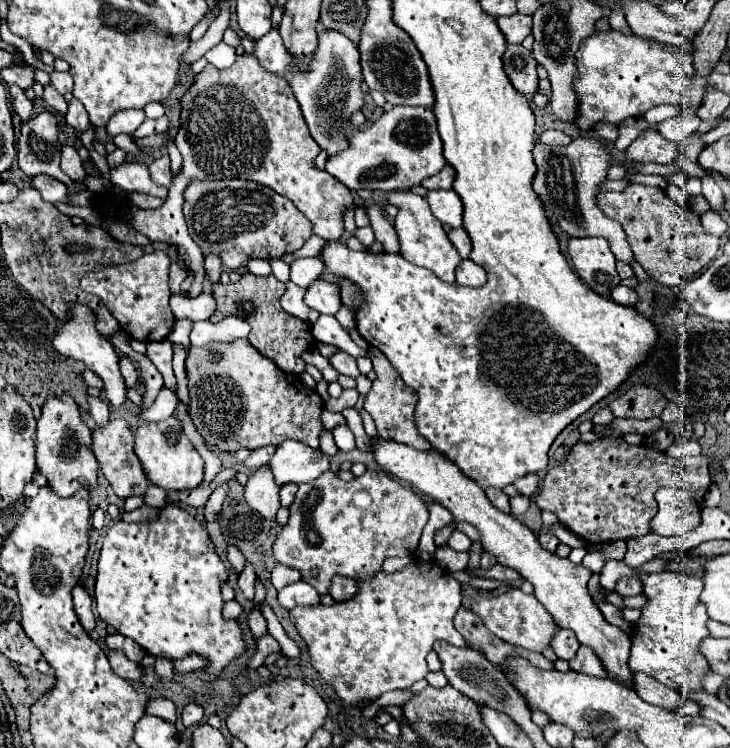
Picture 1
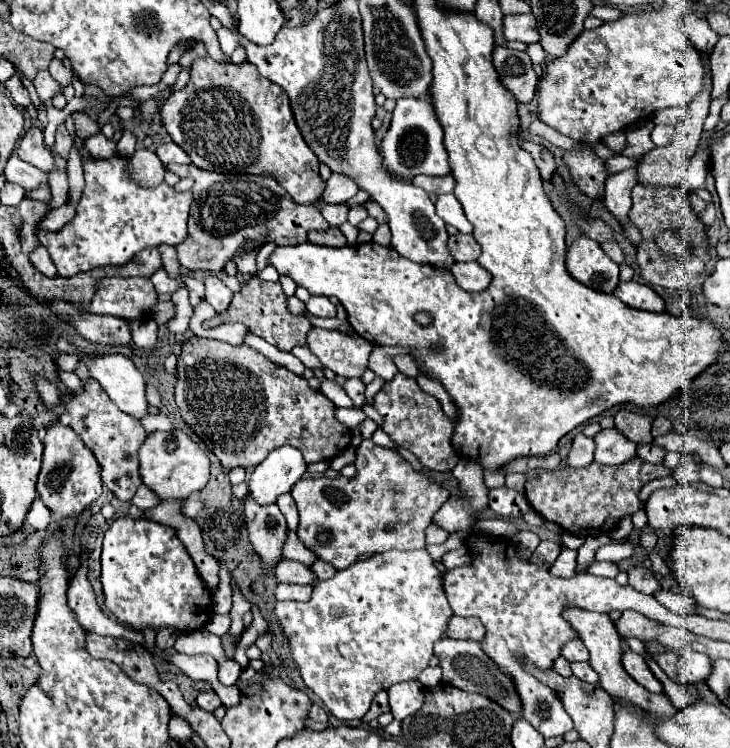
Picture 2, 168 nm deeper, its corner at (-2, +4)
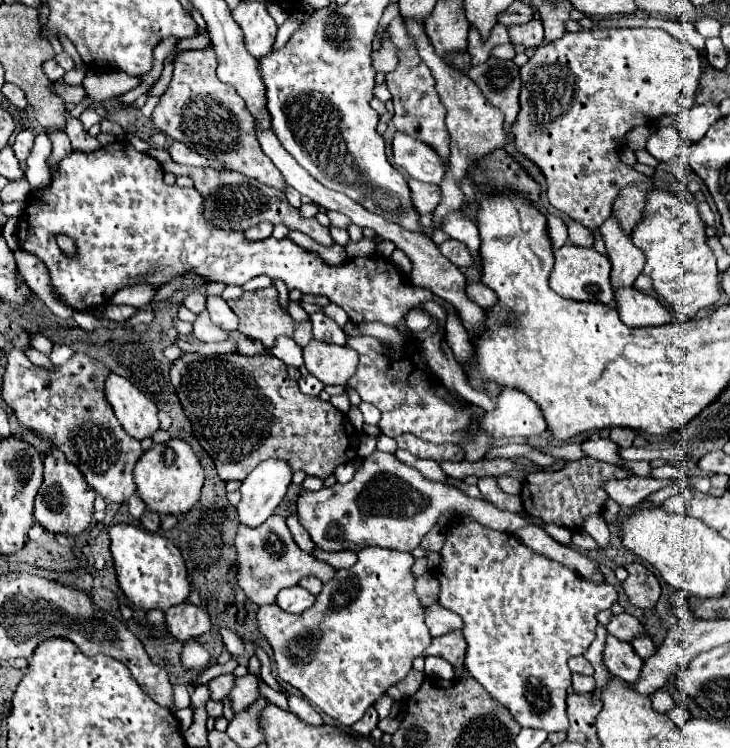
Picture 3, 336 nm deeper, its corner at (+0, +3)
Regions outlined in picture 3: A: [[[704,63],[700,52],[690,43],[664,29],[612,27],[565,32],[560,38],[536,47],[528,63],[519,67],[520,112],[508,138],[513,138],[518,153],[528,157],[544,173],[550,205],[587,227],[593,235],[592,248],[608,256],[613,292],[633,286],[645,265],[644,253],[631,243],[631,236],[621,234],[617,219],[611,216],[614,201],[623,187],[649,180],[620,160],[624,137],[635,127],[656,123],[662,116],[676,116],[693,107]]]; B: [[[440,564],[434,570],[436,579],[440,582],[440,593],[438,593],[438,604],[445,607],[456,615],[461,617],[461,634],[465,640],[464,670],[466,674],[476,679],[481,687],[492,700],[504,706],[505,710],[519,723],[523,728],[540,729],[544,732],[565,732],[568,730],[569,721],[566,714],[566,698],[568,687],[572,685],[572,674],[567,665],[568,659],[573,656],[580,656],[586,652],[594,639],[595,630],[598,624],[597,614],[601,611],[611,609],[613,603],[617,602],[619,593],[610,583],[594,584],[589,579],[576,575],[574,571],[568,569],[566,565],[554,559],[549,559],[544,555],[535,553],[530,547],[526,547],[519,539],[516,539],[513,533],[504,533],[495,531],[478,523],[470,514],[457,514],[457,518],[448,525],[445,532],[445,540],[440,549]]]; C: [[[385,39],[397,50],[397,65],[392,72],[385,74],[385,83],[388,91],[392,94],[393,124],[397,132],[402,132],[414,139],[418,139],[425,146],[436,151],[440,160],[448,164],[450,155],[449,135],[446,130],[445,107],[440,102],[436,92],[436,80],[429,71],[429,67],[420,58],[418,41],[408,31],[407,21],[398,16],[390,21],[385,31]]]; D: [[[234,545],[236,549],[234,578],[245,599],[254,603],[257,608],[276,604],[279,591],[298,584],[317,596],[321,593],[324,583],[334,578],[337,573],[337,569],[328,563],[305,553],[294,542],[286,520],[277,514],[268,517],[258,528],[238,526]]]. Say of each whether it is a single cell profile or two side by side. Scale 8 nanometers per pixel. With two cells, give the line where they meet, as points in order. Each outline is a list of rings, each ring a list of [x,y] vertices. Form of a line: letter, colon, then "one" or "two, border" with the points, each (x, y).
A: two, border (611, 217), (598, 228), (604, 241), (604, 250), (607, 255)
B: one
C: one
D: two, border (299, 583), (306, 575), (310, 574), (316, 576), (323, 583)

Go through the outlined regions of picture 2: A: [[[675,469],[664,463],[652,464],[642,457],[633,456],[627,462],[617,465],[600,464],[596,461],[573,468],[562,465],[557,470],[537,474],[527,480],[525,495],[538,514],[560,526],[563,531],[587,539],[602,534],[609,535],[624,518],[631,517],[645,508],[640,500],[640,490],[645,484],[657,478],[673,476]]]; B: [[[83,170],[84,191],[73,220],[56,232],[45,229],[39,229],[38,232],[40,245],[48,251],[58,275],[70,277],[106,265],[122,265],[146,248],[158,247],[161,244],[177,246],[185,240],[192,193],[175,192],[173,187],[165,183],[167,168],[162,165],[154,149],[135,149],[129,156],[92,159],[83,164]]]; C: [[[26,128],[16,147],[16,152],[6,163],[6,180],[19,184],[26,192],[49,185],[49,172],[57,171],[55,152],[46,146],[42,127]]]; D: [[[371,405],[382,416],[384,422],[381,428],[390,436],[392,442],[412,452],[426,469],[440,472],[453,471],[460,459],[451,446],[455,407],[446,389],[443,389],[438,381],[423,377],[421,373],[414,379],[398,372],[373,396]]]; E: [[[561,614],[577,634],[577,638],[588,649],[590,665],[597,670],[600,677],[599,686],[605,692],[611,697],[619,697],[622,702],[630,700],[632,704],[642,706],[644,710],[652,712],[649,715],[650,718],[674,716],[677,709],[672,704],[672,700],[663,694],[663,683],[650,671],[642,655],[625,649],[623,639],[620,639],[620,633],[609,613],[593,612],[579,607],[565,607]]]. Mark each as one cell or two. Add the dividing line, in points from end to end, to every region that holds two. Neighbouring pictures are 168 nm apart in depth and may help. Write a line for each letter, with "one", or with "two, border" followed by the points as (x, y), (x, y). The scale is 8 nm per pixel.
A: one
B: two, border (125, 156), (124, 171), (136, 183), (144, 187), (154, 187), (164, 183)
C: two, border (16, 152), (28, 164), (34, 165), (48, 173)
D: two, border (415, 379), (425, 391), (437, 400), (441, 409), (453, 421)
E: two, border (625, 649), (620, 658), (623, 669), (649, 691), (662, 693)

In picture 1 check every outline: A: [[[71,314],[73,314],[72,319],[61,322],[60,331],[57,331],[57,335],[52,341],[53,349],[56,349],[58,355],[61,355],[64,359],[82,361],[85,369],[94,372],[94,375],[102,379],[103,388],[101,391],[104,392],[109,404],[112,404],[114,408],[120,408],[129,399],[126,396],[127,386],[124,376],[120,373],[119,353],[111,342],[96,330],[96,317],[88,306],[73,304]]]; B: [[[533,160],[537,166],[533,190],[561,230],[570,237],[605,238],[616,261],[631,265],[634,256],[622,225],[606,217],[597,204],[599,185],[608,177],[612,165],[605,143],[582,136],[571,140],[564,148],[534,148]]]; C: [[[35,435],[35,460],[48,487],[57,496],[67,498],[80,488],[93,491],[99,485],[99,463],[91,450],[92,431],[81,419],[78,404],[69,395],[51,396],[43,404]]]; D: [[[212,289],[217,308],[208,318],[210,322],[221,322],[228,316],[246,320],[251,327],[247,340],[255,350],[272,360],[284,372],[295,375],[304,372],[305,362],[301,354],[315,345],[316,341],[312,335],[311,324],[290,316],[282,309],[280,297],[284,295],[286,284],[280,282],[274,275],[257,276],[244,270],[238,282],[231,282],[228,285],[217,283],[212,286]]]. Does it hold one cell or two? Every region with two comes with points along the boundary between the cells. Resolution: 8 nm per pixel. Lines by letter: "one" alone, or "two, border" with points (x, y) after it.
A: one
B: one
C: one
D: one

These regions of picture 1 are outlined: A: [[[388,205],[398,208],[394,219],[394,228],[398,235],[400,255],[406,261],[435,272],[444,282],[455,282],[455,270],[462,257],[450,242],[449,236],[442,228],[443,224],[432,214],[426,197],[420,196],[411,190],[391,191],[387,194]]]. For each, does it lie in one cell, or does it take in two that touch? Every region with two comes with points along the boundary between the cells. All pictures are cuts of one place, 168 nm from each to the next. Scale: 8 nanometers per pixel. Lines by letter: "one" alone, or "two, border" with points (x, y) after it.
A: one

